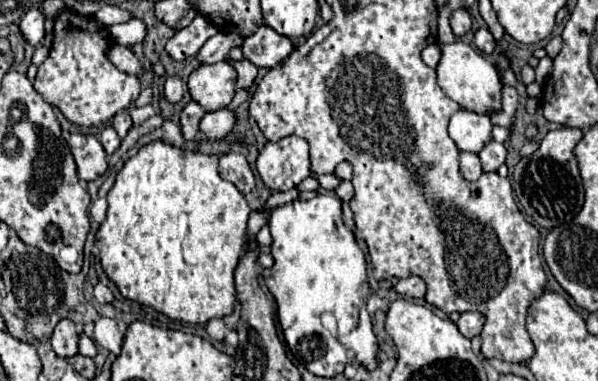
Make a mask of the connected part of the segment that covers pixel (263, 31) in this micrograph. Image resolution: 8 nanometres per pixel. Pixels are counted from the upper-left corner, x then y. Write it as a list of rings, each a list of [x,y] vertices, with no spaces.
[[[261,25],[251,37],[245,37],[243,41],[243,57],[255,63],[257,67],[275,67],[281,63],[291,51],[293,45],[287,37],[275,33],[269,25]]]

